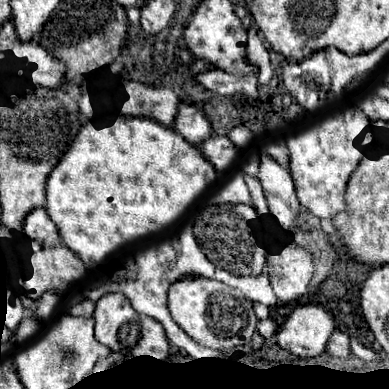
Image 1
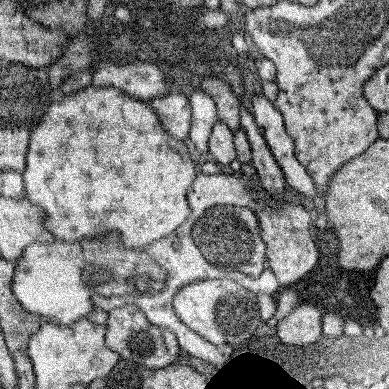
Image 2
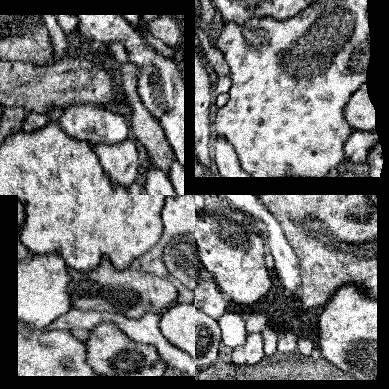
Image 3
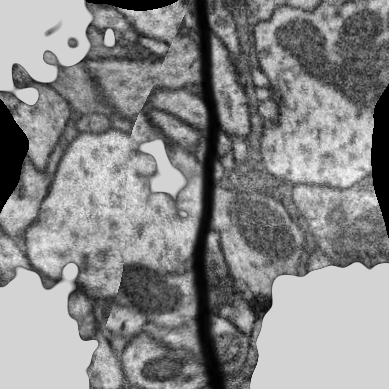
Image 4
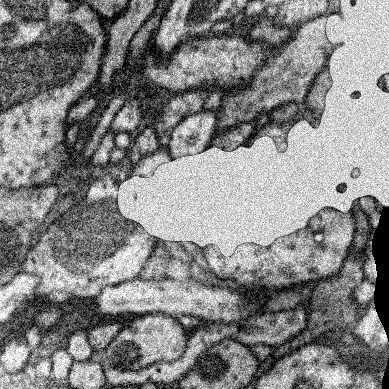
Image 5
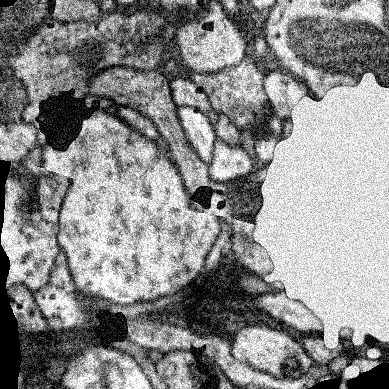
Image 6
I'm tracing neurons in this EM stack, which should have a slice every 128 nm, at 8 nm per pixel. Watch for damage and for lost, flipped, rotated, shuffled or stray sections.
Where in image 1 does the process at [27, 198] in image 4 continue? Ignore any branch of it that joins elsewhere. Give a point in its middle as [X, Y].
[45, 269]

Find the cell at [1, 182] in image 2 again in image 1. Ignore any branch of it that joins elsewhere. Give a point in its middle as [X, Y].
[38, 227]

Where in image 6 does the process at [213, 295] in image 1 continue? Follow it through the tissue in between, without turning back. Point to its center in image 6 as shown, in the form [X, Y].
[274, 352]

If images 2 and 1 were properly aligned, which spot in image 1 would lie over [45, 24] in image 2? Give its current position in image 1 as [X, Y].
[73, 50]

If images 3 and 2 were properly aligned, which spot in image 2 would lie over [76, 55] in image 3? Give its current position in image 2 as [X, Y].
[113, 12]

